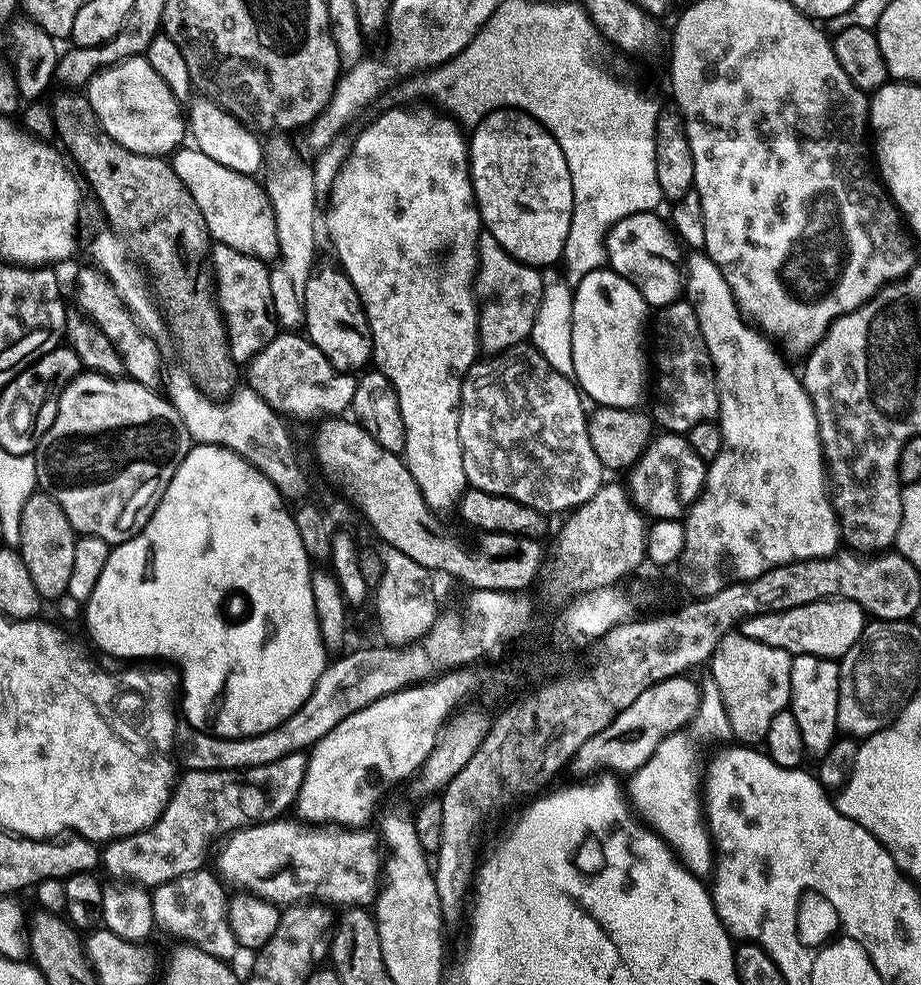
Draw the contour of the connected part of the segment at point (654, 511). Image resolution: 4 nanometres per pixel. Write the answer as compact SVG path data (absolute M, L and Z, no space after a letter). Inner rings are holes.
M660 434L642 453L639 462L632 465L630 475L632 477L626 480L626 484L633 504L652 518L680 518L704 491L706 461L694 454L687 435Z

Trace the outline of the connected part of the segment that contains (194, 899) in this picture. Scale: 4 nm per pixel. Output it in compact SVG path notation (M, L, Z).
M211 871L187 872L165 884L151 889L152 909L159 927L181 936L181 941L194 944L206 950L214 958L225 962L235 961L236 952L241 951L240 943L232 929L230 919L230 896L225 885Z

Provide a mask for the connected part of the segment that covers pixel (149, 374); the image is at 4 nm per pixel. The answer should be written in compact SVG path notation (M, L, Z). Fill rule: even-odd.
M95 267L84 268L76 276L76 300L79 311L96 324L102 334L113 337L116 341L116 352L122 358L124 371L131 379L137 380L142 386L155 389L161 383L160 354L156 350L157 344L146 335L131 312L125 308L123 301L117 296L112 285Z

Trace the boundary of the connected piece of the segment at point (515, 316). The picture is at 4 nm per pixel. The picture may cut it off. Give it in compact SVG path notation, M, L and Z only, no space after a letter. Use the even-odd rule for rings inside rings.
M490 235L480 238L480 270L478 284L492 300L483 301L480 308L480 346L485 353L495 354L523 344L531 337L534 318L542 302L546 281L531 264L515 260L506 249Z

